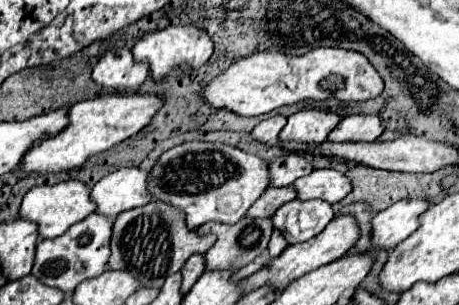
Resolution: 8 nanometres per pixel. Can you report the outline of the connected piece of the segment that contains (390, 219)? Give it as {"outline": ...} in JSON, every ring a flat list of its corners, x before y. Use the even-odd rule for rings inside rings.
{"outline":[[421,198,411,200,399,200,387,210,373,216,373,232,371,232,371,244,379,246,383,250,395,248,399,242,409,238,417,226,419,216,427,210,429,202]]}

